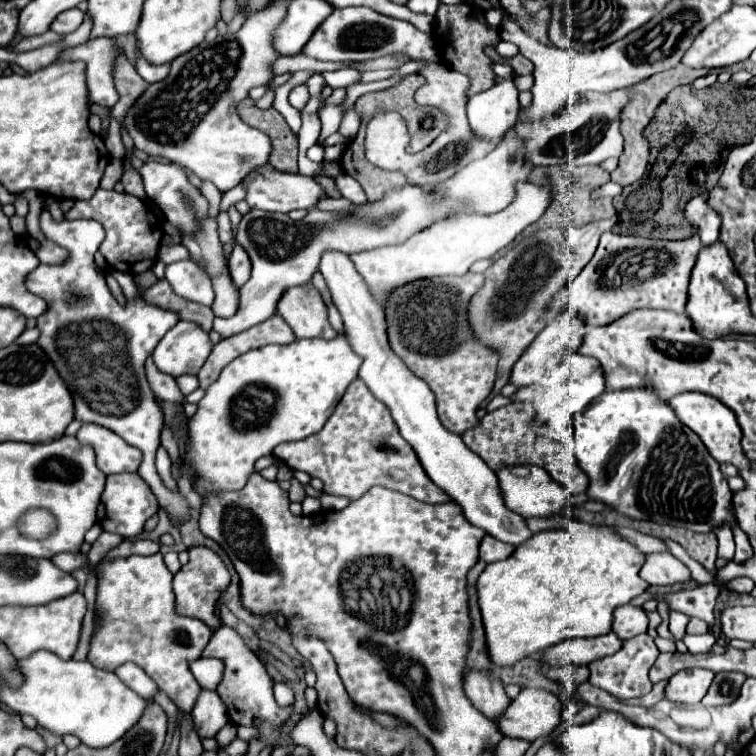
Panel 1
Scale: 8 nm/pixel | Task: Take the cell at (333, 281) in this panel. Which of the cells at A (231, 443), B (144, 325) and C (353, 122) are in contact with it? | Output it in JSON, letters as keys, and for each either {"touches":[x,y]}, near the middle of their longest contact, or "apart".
{"A":{"touches":[355,352]},"B":"apart","C":"apart"}

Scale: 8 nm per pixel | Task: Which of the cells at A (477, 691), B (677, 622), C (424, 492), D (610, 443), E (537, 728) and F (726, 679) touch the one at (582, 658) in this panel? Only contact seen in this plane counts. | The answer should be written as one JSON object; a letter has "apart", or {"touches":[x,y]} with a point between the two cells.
{"A":"apart","B":"apart","C":"apart","D":"apart","E":"apart","F":"apart"}

